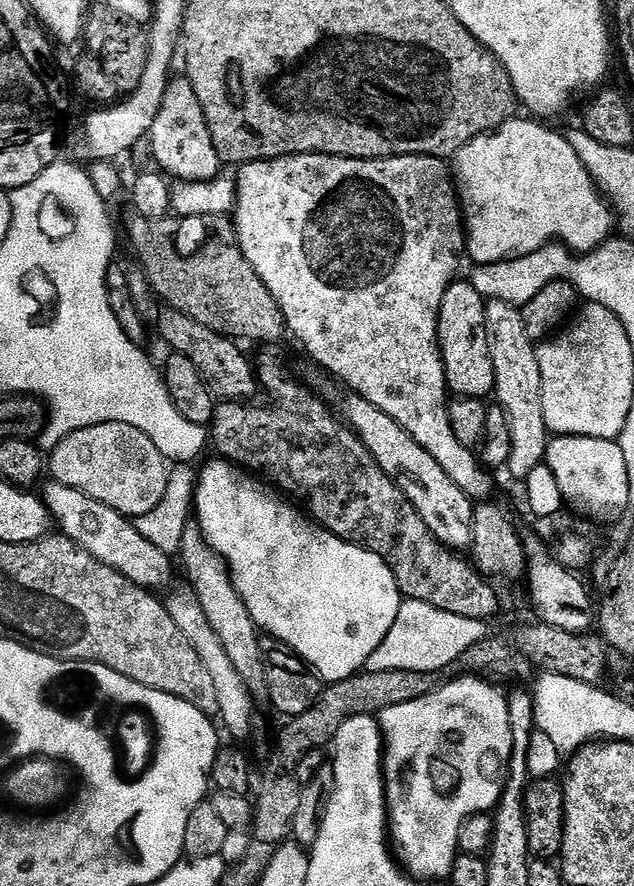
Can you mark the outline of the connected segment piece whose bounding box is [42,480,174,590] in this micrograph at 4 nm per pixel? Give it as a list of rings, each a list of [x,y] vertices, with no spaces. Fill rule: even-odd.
[[[57,480],[46,484],[43,485],[45,488],[44,492],[42,491],[42,499],[48,507],[48,513],[52,515],[55,527],[78,546],[82,546],[82,550],[98,558],[98,562],[118,570],[118,574],[130,578],[130,582],[134,582],[142,589],[157,590],[156,588],[164,587],[167,589],[173,583],[171,582],[173,557],[163,553],[152,542],[148,542],[129,517],[98,502],[98,498],[87,496],[82,490],[74,490],[74,486],[66,486]]]

